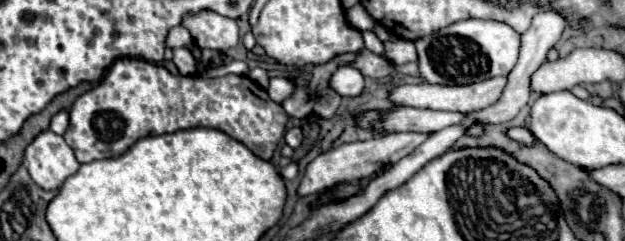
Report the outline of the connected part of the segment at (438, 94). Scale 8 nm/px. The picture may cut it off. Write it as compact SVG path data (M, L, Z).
M489 78L483 82L475 82L475 84L465 84L465 86L445 86L445 84L429 84L429 82L421 82L421 84L403 84L397 86L389 92L389 100L395 104L403 104L403 106L413 106L413 108L429 108L429 110L449 110L449 112L471 112L471 110L481 110L483 106L491 106L491 102L495 102L495 98L499 98L499 94L503 92L503 86L507 84L507 78Z

